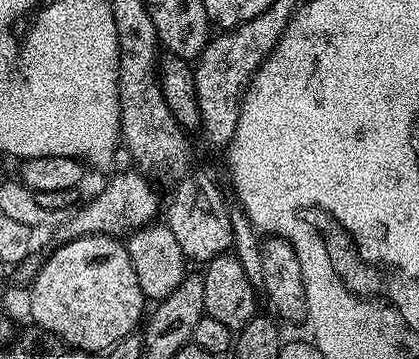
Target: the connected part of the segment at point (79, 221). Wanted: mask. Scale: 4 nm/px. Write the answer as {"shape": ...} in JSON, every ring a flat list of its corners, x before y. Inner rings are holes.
{"shape":[[135,172,114,174,105,183,104,190,89,205,82,206,81,204,75,210,77,213,73,217,71,214,64,224,59,226,58,233,61,233,61,238,64,241,72,241,75,237,98,236,120,239,135,233,143,225,153,224,161,212,162,197,152,190,152,185,144,178,147,176,143,172]]}

